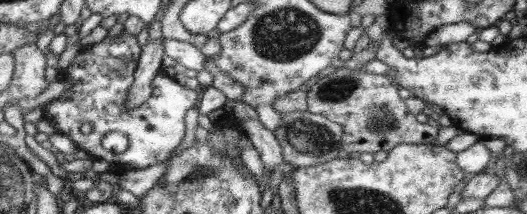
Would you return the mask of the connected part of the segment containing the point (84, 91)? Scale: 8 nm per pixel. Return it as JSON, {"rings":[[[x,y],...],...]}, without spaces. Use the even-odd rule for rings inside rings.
{"rings":[[[125,30],[117,36],[107,35],[103,40],[84,47],[62,73],[61,80],[69,80],[69,84],[73,82],[73,85],[46,104],[42,117],[53,120],[59,133],[69,136],[78,149],[93,154],[95,159],[119,164],[119,171],[139,170],[168,160],[183,144],[186,112],[199,100],[195,89],[183,88],[175,77],[169,77],[159,69],[151,81],[151,97],[137,107],[129,107],[128,93],[140,52],[137,36],[129,35]],[[85,122],[92,125],[88,134],[79,129]],[[109,132],[120,132],[129,139],[129,146],[121,156],[101,146],[101,139]]]}

